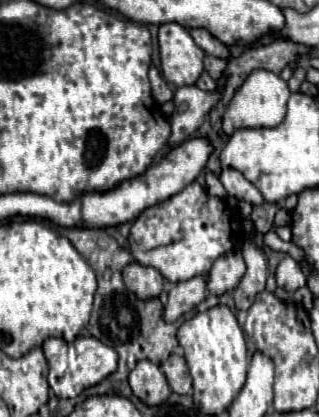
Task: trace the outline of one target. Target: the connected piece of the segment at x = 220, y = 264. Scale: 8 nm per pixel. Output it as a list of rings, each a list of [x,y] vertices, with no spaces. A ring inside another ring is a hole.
[[[241,250],[227,252],[225,256],[219,256],[213,268],[209,270],[209,290],[213,294],[233,290],[243,274],[245,274],[245,260],[241,256]]]

